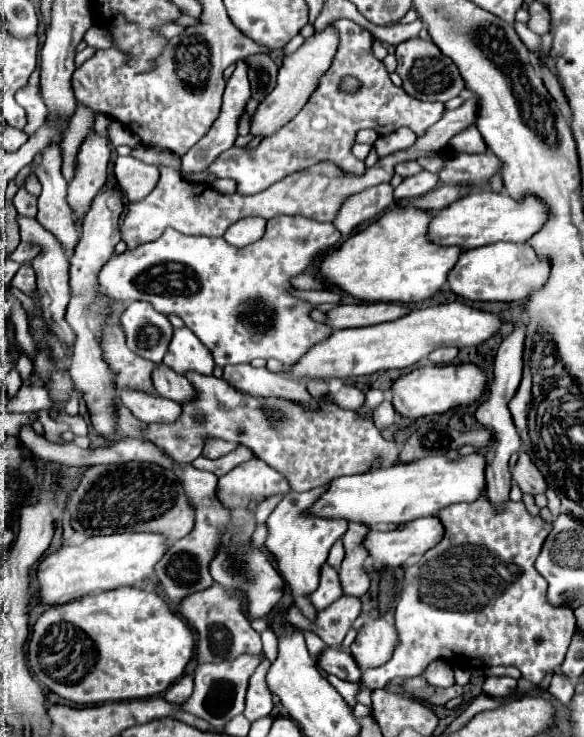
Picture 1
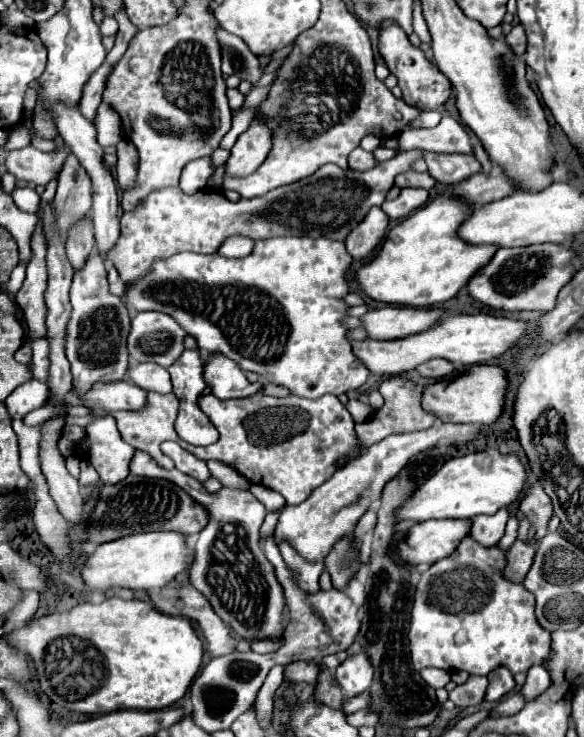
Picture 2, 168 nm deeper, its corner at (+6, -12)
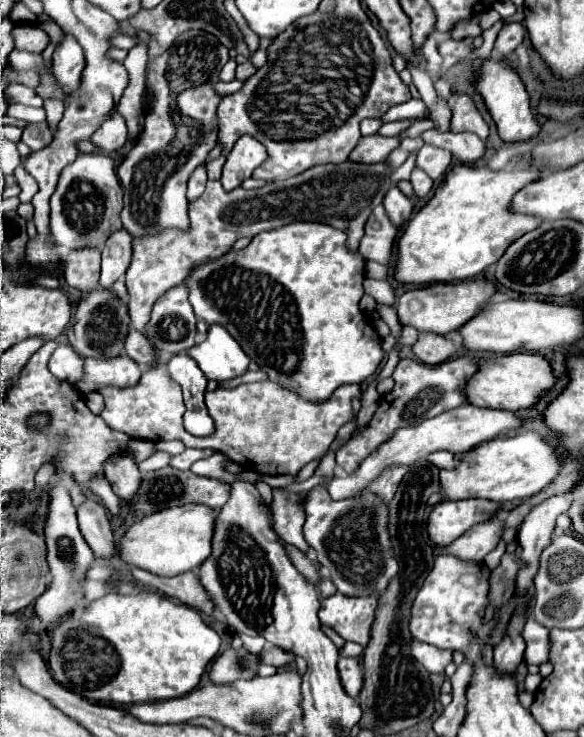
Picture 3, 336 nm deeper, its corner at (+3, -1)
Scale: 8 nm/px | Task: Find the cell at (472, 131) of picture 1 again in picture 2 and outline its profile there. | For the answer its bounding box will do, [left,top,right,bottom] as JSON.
[398,112,474,154]

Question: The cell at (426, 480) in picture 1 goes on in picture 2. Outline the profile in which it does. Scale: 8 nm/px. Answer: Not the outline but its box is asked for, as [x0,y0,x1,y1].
[394,450,526,522]

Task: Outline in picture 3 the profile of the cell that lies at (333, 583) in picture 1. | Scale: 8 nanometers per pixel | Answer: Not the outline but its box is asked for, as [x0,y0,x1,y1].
[271,489,309,551]

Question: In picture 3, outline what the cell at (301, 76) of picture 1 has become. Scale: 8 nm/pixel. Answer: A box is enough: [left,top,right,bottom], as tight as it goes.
[221,135,269,191]

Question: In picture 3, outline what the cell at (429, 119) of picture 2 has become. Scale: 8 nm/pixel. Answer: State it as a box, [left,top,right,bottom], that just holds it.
[381,99,425,123]

